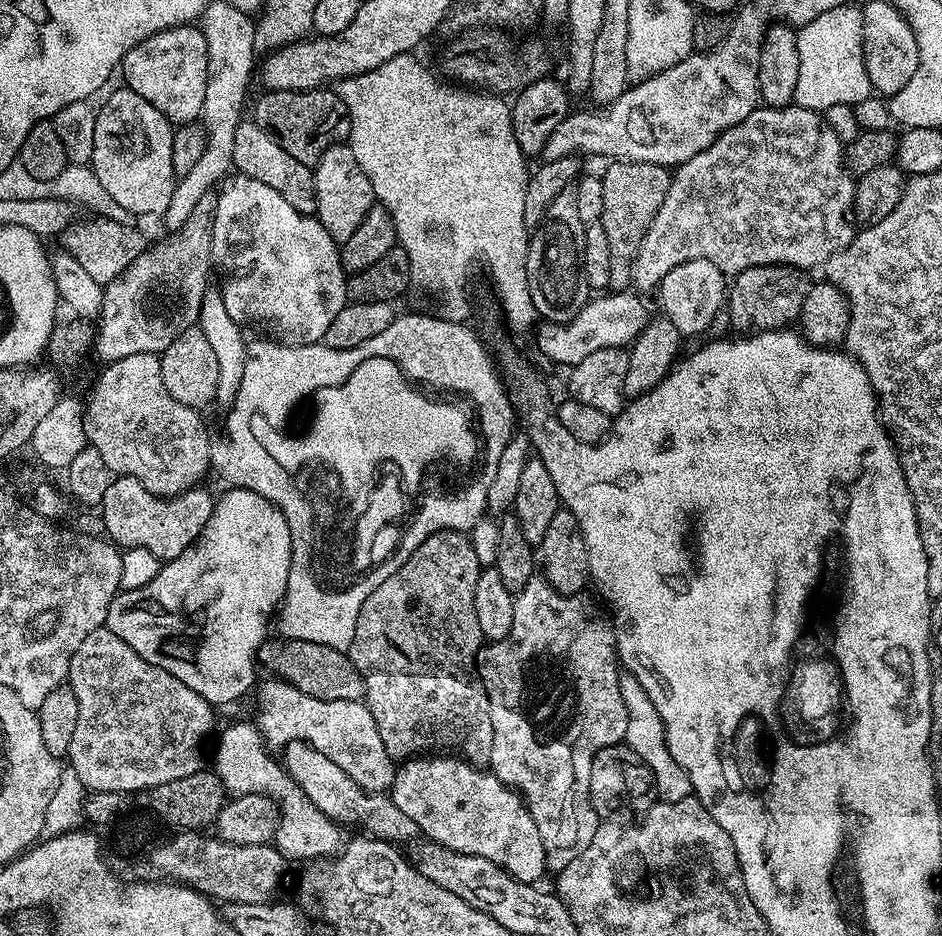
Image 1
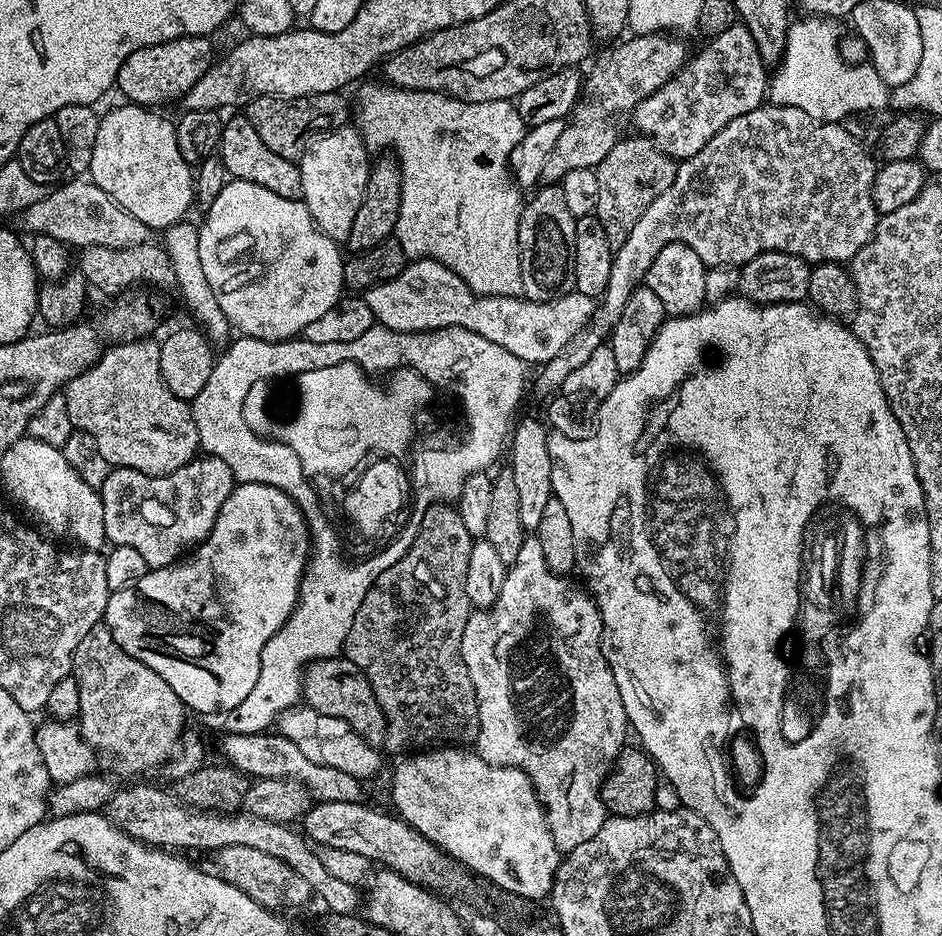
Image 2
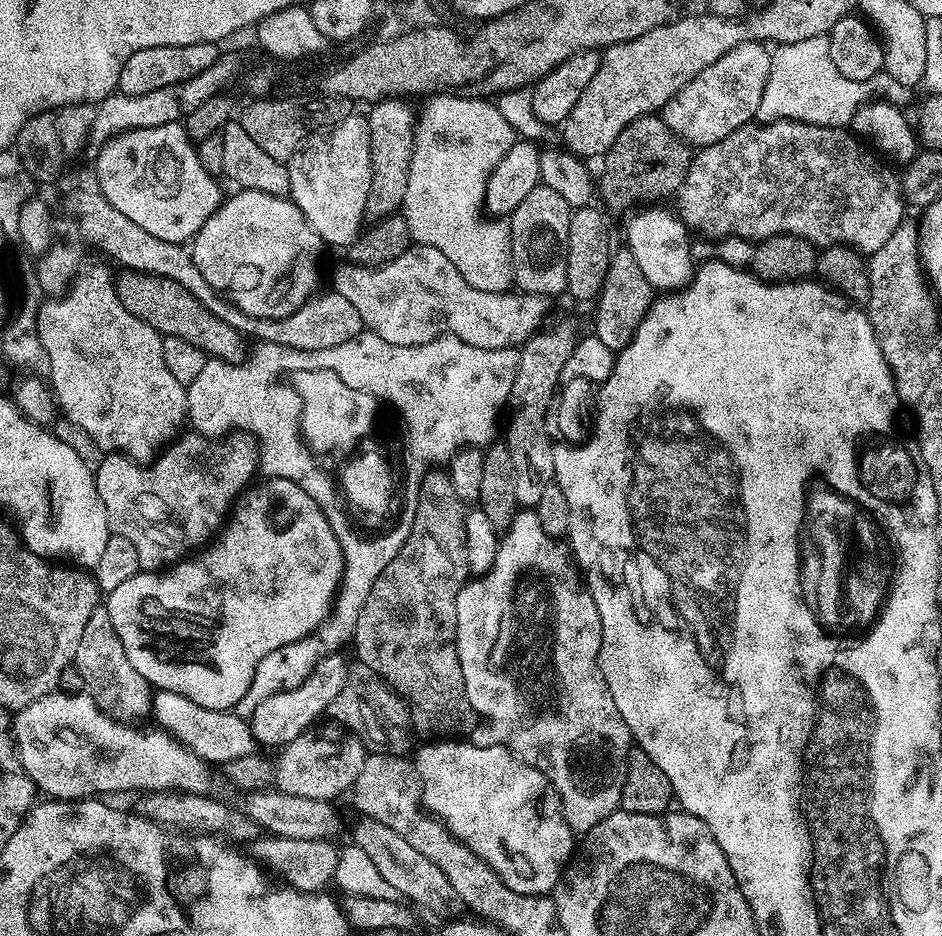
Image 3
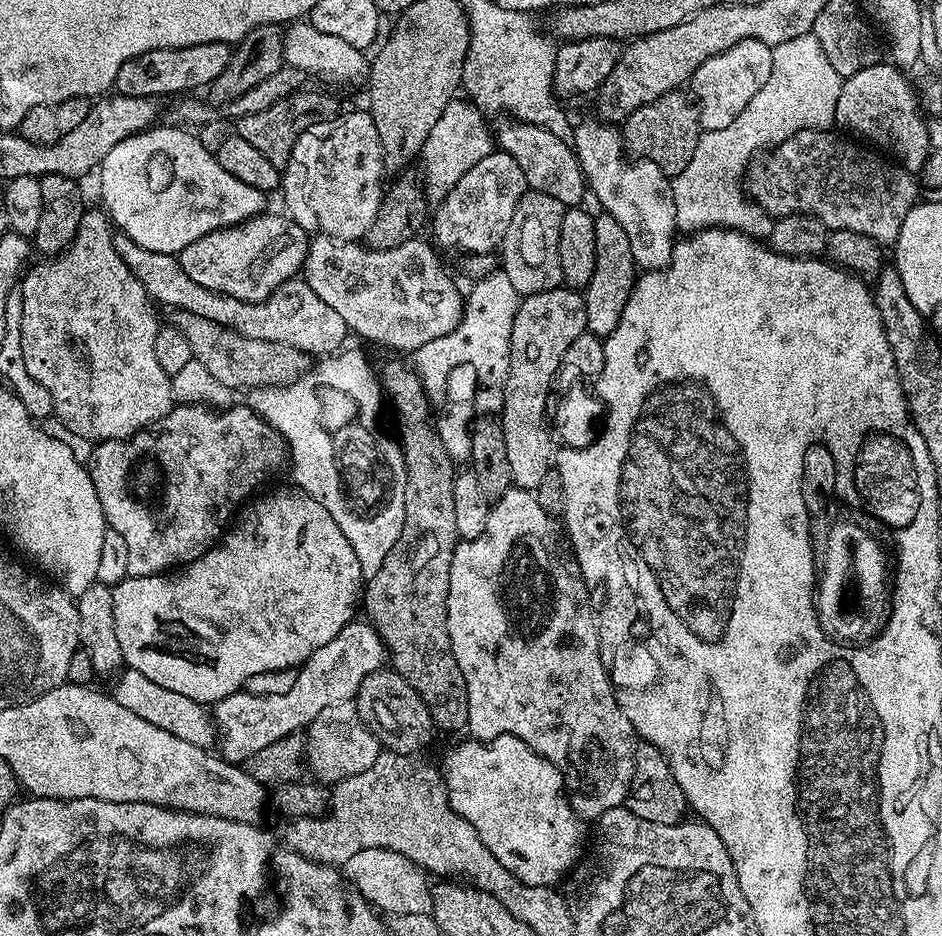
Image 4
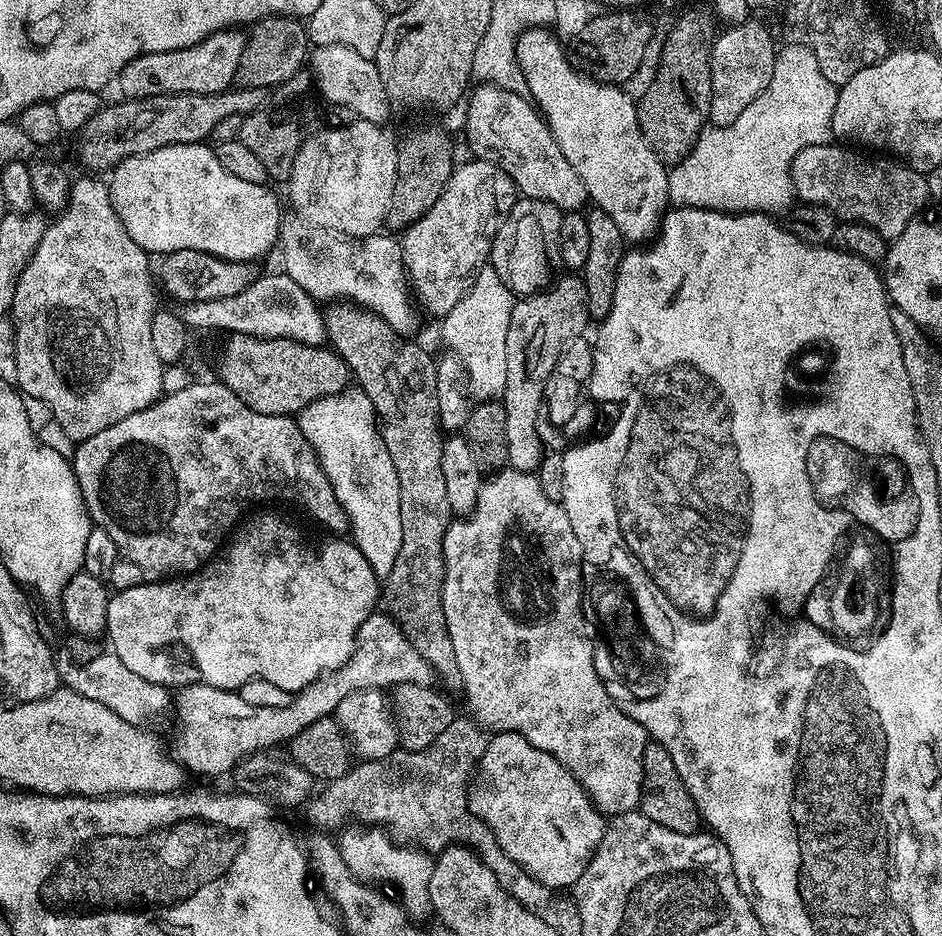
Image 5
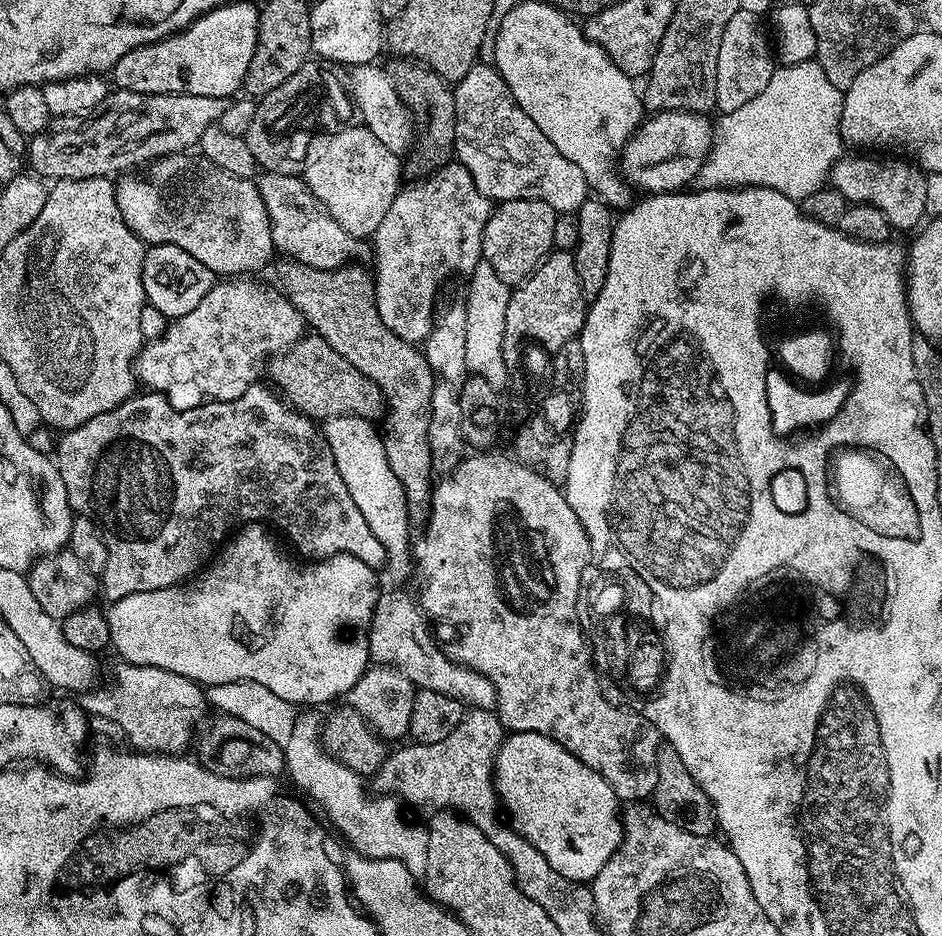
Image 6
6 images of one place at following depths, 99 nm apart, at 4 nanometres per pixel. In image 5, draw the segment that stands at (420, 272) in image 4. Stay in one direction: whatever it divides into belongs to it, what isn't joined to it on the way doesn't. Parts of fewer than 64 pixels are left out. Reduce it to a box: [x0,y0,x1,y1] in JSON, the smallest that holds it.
[278,214,417,334]

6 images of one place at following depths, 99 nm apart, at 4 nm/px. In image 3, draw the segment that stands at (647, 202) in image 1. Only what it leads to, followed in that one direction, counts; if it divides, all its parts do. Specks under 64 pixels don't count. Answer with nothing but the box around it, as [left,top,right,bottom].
[598,115,693,213]

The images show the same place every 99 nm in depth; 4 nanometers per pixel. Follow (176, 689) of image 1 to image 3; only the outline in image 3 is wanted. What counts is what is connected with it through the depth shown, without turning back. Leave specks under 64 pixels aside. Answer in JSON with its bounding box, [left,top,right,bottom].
[74,606,154,722]

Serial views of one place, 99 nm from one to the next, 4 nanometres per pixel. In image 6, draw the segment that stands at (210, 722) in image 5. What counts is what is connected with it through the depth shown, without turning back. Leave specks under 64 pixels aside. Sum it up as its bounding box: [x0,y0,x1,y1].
[79,590,496,754]

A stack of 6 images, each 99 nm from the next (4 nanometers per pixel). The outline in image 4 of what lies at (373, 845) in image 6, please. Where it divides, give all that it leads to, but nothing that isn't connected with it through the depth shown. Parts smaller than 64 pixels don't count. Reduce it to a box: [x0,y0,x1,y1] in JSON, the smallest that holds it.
[343,848,432,916]

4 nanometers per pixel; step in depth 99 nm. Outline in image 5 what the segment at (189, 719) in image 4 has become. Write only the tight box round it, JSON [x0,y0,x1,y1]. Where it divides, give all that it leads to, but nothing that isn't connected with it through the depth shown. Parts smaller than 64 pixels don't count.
[59,650,174,726]

